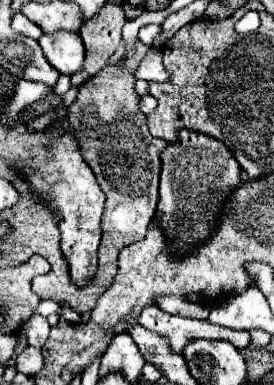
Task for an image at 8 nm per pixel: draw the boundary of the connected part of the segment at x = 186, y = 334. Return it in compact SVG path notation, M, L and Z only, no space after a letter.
M159 307L143 309L139 325L167 337L171 353L181 353L181 349L191 339L223 339L223 341L233 343L237 349L249 347L249 331L233 331L221 325L213 325L207 319L201 321L201 319L169 315L161 311Z

